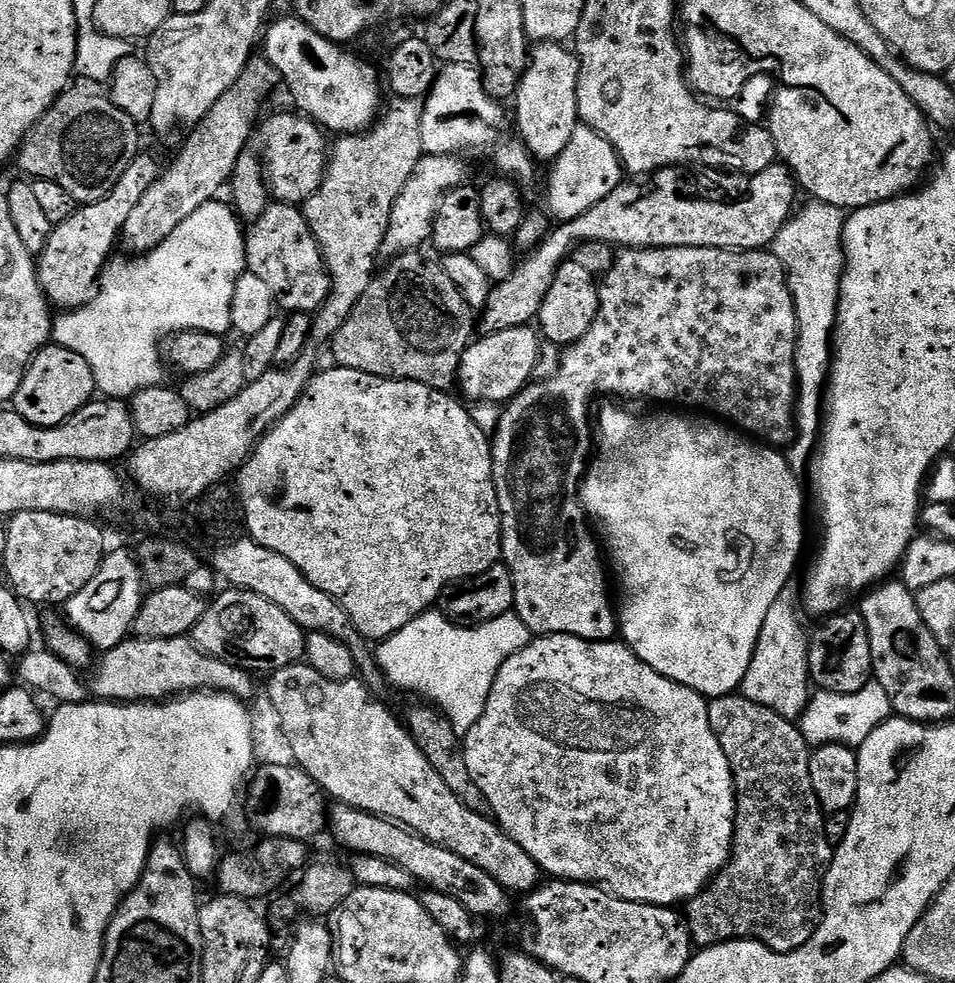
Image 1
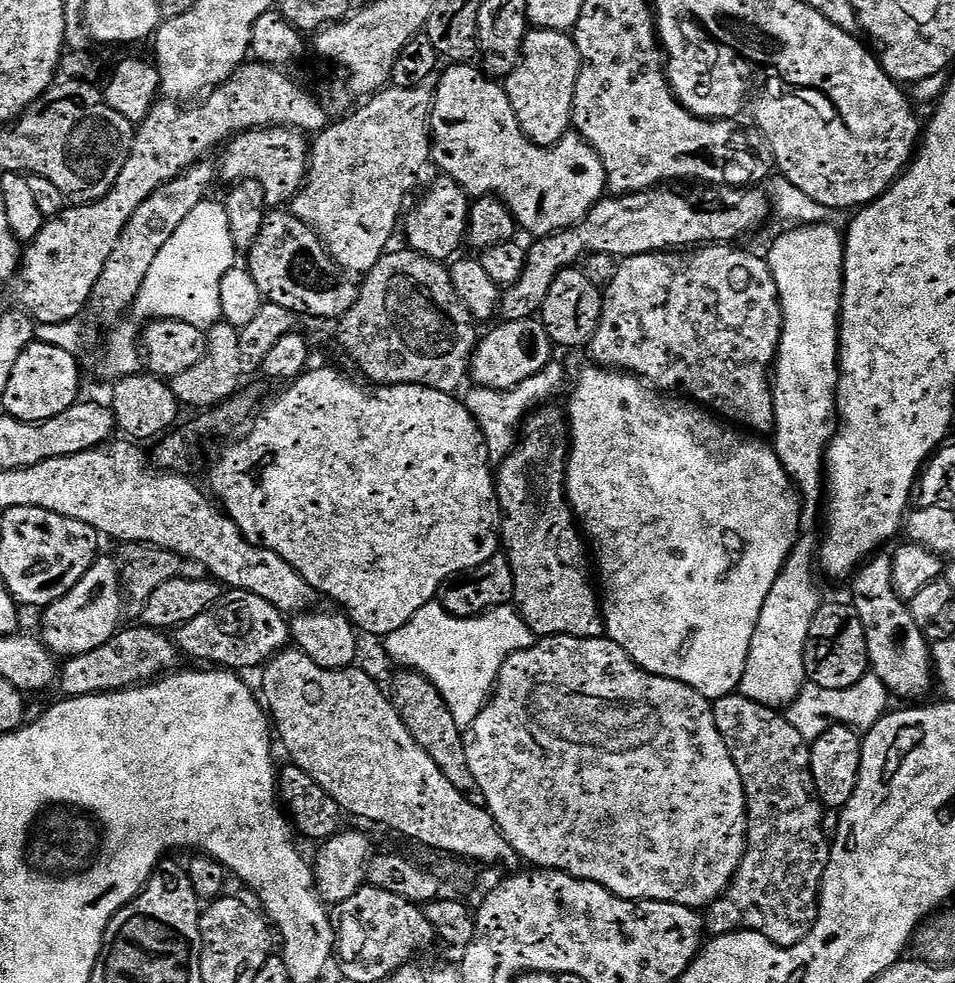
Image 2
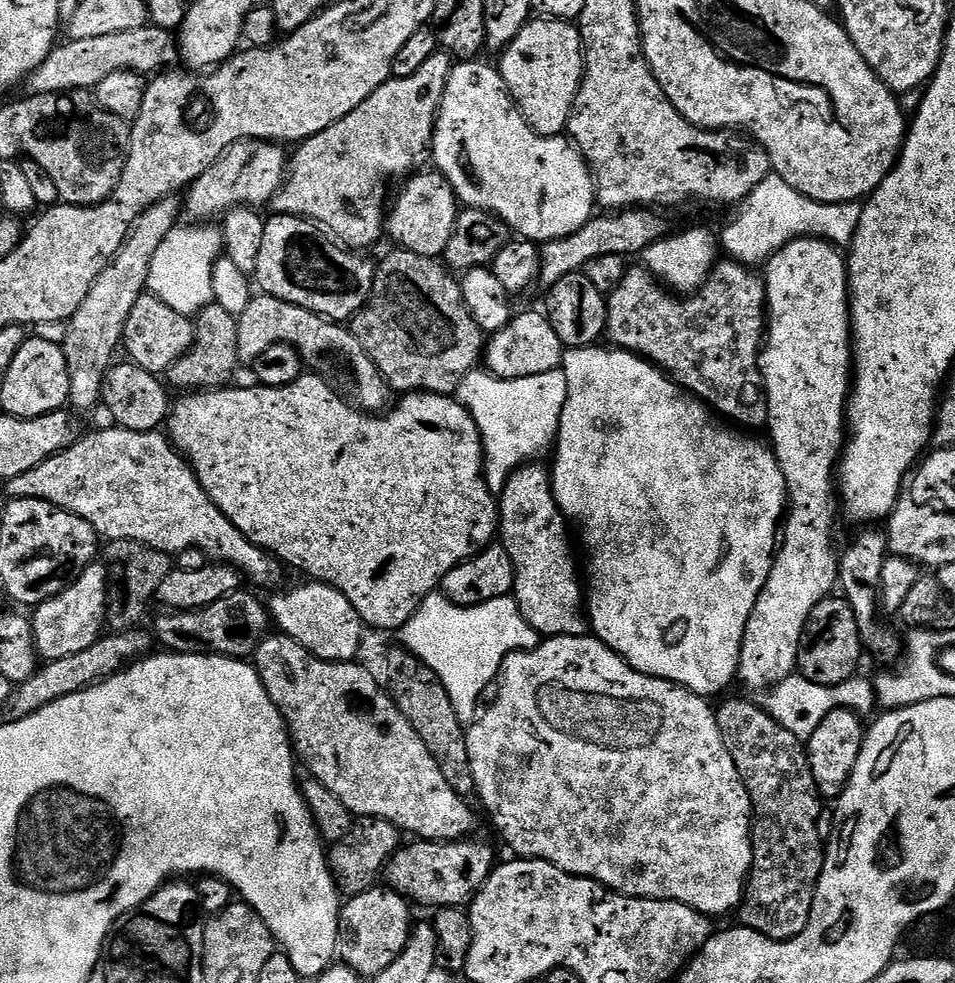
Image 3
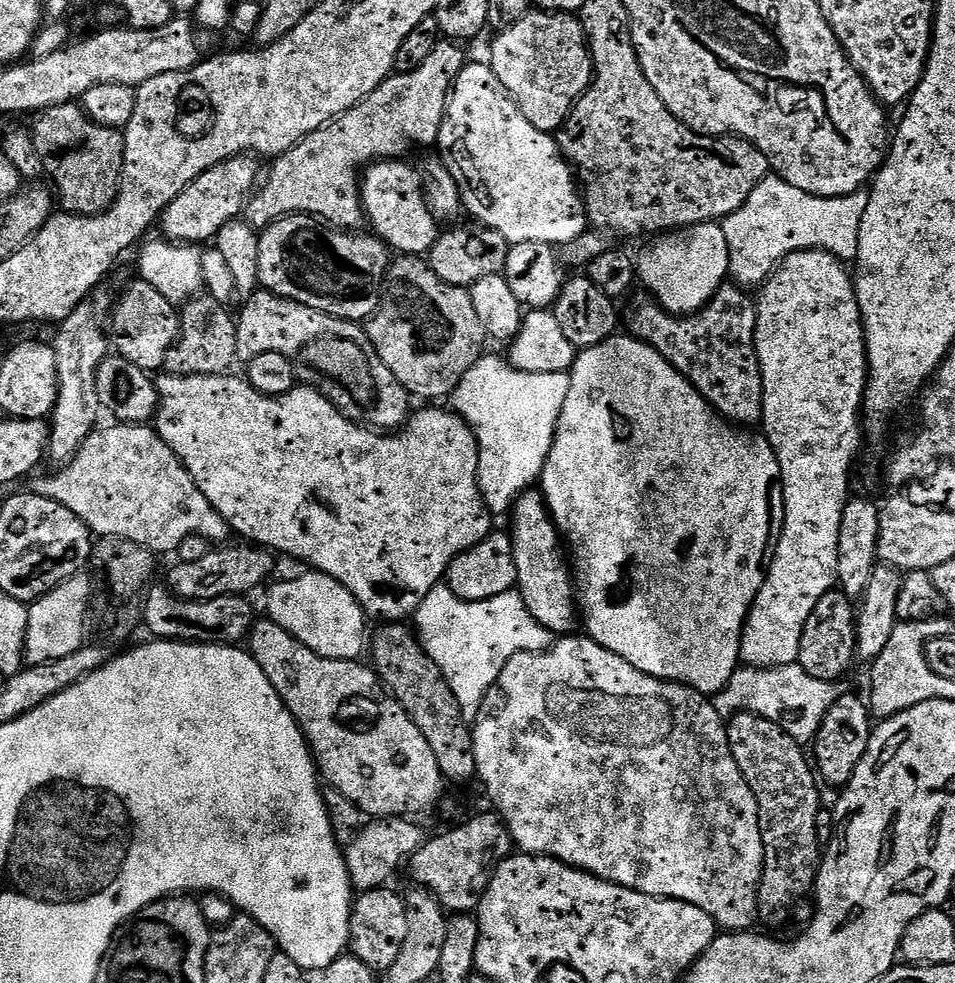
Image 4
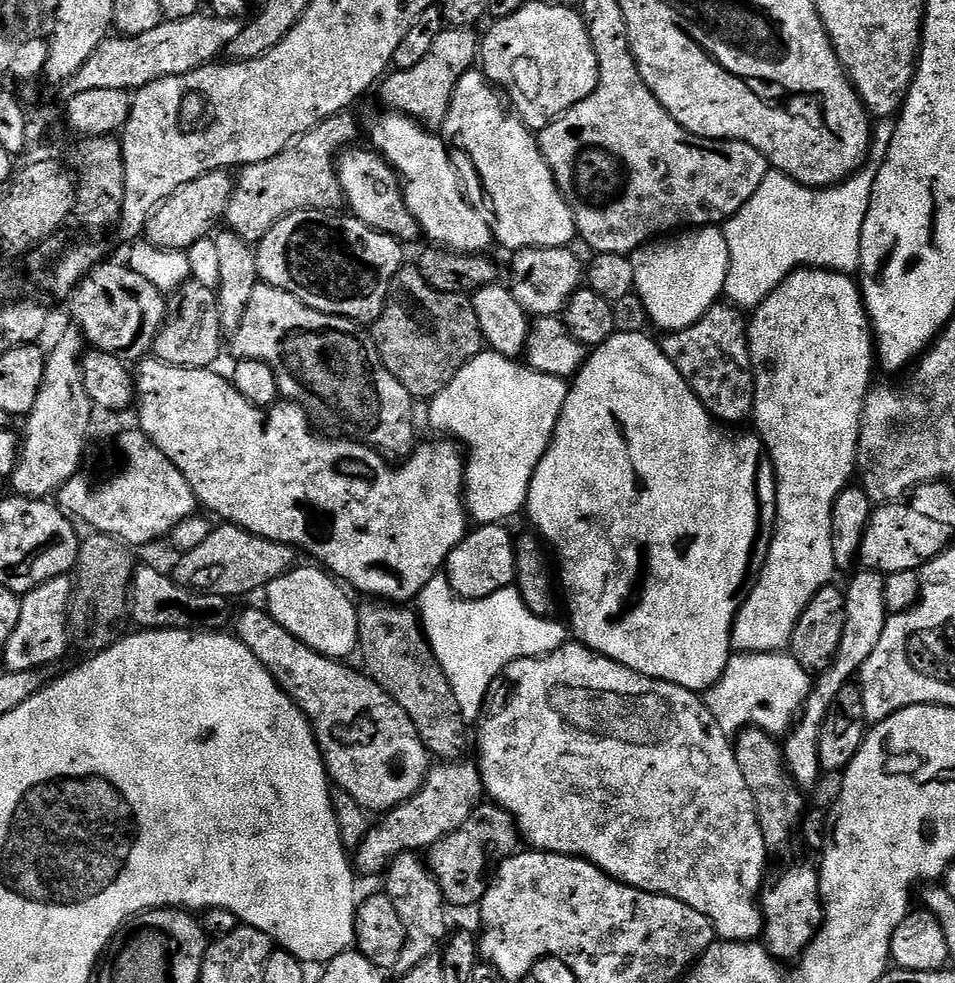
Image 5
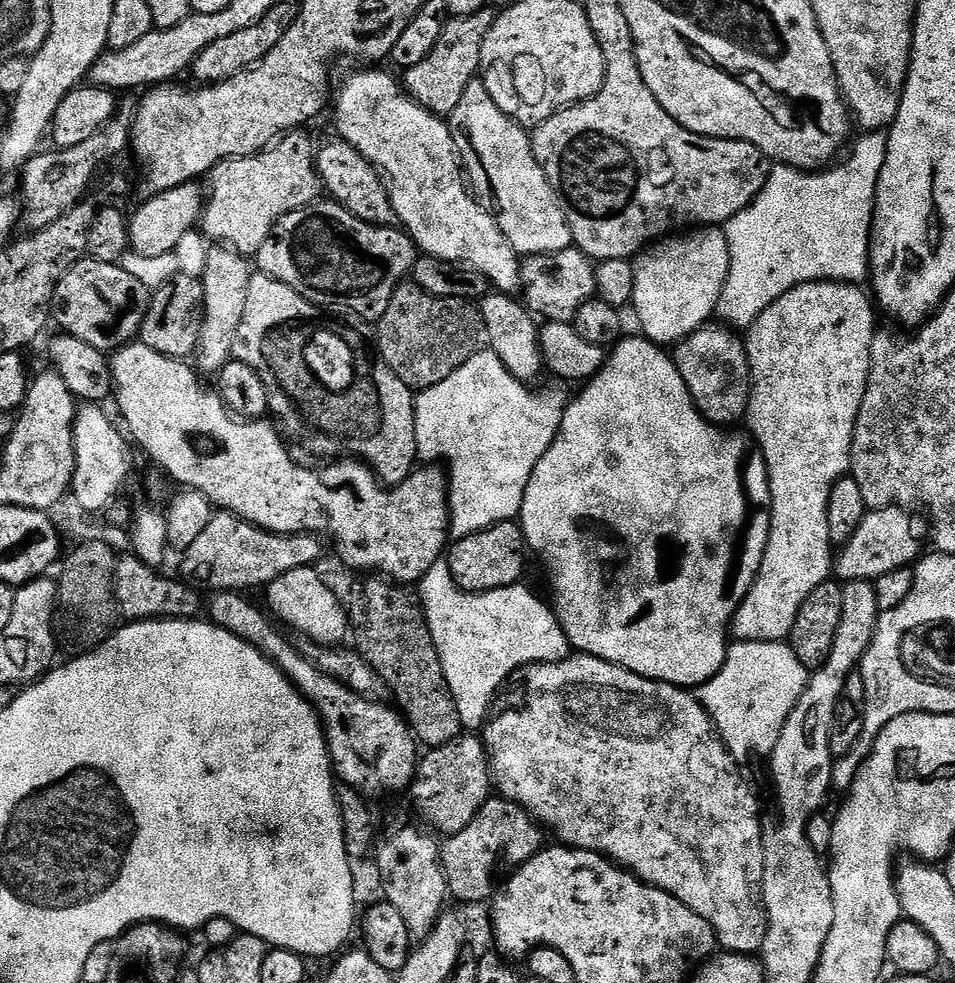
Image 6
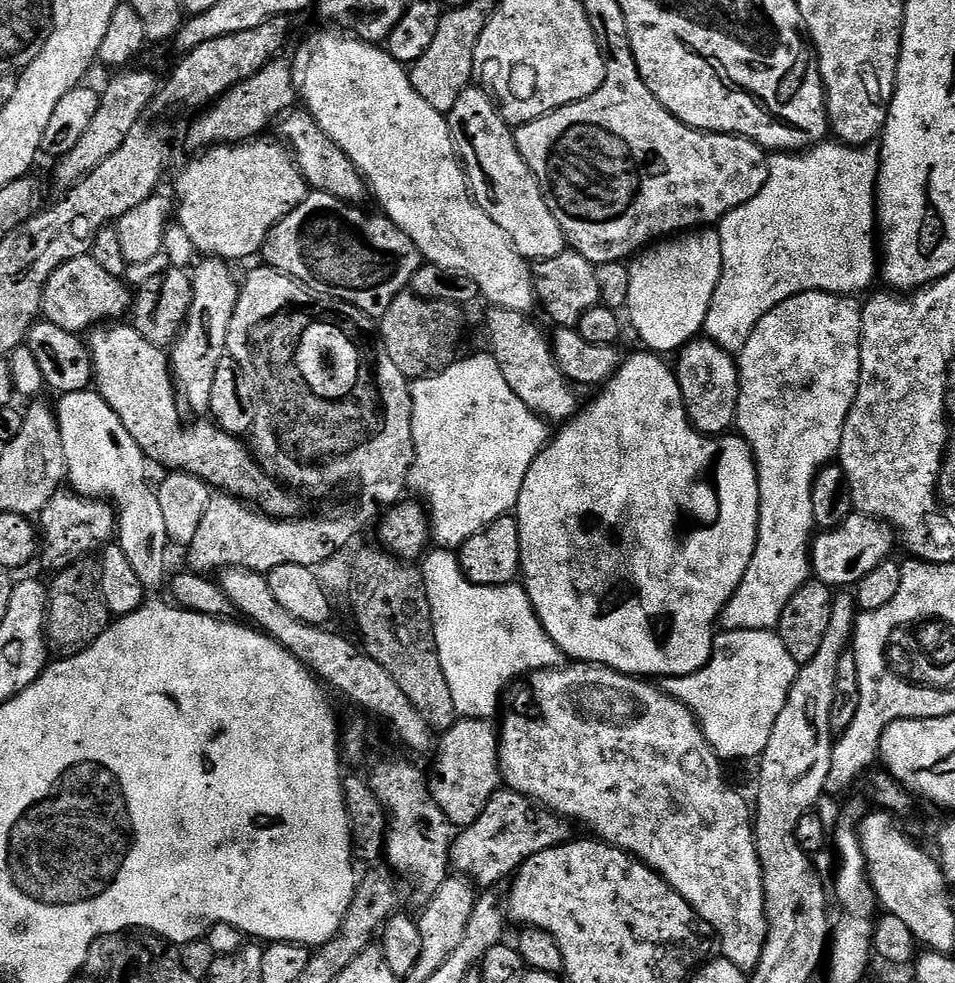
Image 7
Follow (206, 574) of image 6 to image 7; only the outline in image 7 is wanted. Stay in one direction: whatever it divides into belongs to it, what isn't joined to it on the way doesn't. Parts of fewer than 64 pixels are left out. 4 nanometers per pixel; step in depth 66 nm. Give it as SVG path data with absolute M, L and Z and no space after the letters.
M213 495L195 531L194 540L186 545L187 567L201 574L216 574L226 568L267 574L278 566L306 566L316 570L319 564L338 555L355 538L360 528L360 520L356 516L296 519L266 516L235 496Z

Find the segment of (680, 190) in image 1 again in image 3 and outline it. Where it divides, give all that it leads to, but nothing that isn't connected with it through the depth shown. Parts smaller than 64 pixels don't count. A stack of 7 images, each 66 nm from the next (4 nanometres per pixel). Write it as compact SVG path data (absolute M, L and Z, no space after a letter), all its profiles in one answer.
M643 207L631 210L616 210L611 214L600 214L586 222L582 230L574 230L566 238L549 240L540 248L540 278L541 289L547 290L554 286L566 274L583 272L585 266L592 259L602 258L603 255L620 255L632 258L632 255L644 253L655 240L662 240L666 235L664 220L655 216L655 211L645 210Z

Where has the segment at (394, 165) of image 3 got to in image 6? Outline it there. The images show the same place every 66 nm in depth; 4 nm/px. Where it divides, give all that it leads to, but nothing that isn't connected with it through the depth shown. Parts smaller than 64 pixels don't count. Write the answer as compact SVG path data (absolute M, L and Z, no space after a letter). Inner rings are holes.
M485 10L478 14L449 19L448 24L438 38L438 46L434 46L434 50L430 50L430 54L426 54L426 58L423 62L418 62L418 66L407 69L403 73L402 87L404 91L412 99L419 102L426 111L433 112L435 116L447 118L452 115L454 106L458 106L458 102L462 102L462 94L466 94L466 86L471 80L477 79L480 72L482 42L486 42L486 34L490 30L494 19L493 13L490 13L491 11ZM293 130L265 151L257 152L254 156L235 156L229 160L220 160L212 167L206 177L208 188L206 184L204 211L199 222L199 227L209 241L232 248L245 258L255 257L266 238L270 238L273 226L283 216L321 199L322 185L316 169L317 145L312 144L311 138L302 133L303 131Z

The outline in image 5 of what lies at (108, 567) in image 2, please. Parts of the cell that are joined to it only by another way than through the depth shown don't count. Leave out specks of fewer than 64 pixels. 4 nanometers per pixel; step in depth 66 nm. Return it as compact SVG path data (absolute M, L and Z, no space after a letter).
M71 575L59 576L23 593L18 626L14 626L14 634L6 642L6 650L2 653L3 667L7 671L47 669L48 664L62 659L67 654L68 648L70 649L68 605L72 603L73 583Z

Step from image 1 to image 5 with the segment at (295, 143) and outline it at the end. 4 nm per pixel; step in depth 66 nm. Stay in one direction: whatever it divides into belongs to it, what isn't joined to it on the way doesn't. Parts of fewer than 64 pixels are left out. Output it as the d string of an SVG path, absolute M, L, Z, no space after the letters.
M224 170L202 174L202 178L186 182L186 186L174 190L174 194L170 194L170 198L166 198L148 219L147 243L155 248L165 248L167 252L183 252L192 248L194 242L209 239L217 227L215 224L225 219L233 187L233 177Z

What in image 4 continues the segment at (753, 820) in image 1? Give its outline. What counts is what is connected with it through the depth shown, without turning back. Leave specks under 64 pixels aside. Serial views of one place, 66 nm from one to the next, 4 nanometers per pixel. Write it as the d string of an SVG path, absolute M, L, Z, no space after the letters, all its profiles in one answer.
M737 712L727 721L727 725L728 741L730 742L730 750L734 754L734 762L738 762L738 770L742 770L742 778L746 778L746 782L758 802L758 810L760 811L760 829L762 830L762 842L764 843L764 869L762 870L762 878L760 879L759 919L761 921L765 920L768 924L784 924L788 920L788 915L792 912L792 907L794 907L807 892L809 895L809 893L815 889L816 874L820 871L822 841L818 838L816 831L818 830L818 814L822 811L822 804L820 804L820 792L816 789L818 776L814 771L813 765L810 763L809 757L806 755L805 749L793 736L786 734L786 730L782 730L782 726L778 726L774 722L770 722L761 716L755 716L753 712Z

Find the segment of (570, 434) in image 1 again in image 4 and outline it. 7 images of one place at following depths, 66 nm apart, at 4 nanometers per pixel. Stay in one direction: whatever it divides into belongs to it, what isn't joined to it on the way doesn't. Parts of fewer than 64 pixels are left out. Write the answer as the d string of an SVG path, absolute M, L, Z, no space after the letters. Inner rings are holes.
M725 283L705 308L690 316L673 316L655 302L636 304L627 328L673 364L725 420L740 426L756 426L764 418L764 387L756 357L756 306L748 296L735 283ZM529 490L521 494L512 508L510 519L514 566L518 566L518 599L524 603L526 610L530 610L530 614L534 614L539 624L546 626L546 630L554 634L571 633L575 629L572 627L578 624L578 596L574 591L574 576L562 547L562 537L548 512L548 505L544 503L543 492Z

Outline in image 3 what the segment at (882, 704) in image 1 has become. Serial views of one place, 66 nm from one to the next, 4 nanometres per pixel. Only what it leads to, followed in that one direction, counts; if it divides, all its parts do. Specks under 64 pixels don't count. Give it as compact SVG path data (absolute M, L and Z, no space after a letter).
M793 674L772 688L764 697L766 697L762 700L764 711L770 713L774 722L790 730L790 734L797 736L801 742L807 742L814 734L814 730L822 726L822 718L826 718L830 710L848 708L851 712L865 714L864 712L877 707L875 683L871 679L867 680L863 674L854 675L846 682L830 686L815 684L807 680L805 676Z

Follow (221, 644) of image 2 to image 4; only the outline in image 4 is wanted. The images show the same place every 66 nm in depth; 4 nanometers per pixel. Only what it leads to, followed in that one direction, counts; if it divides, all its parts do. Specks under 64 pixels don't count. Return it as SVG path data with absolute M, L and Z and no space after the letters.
M152 586L142 601L142 624L157 640L180 640L183 644L239 645L247 641L254 623L251 599L244 596L223 596L209 600L184 600L167 587Z

